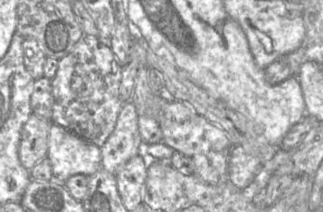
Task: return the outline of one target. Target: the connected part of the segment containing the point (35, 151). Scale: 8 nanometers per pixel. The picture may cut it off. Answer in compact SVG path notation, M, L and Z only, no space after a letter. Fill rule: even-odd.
M32 113L24 124L19 144L19 159L24 168L31 170L47 157L51 122Z

